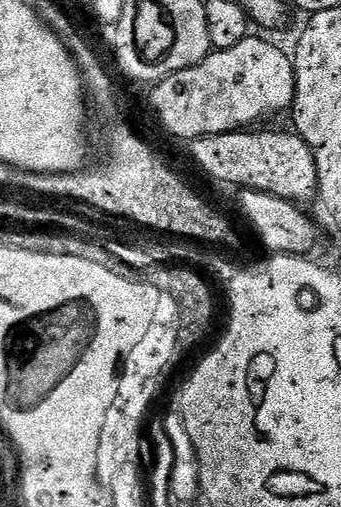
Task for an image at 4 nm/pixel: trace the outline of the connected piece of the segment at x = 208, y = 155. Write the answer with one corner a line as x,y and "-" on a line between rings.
240,130
229,134
207,135
205,138
199,138
190,142
189,151
194,161
213,179
237,185
236,187
244,190
253,190
259,192
269,192
273,196
279,196
282,199
290,199
295,203
306,203
305,201
316,198
318,194
316,159
308,147
308,143
300,138
297,133
289,131
263,131
253,133
254,131

